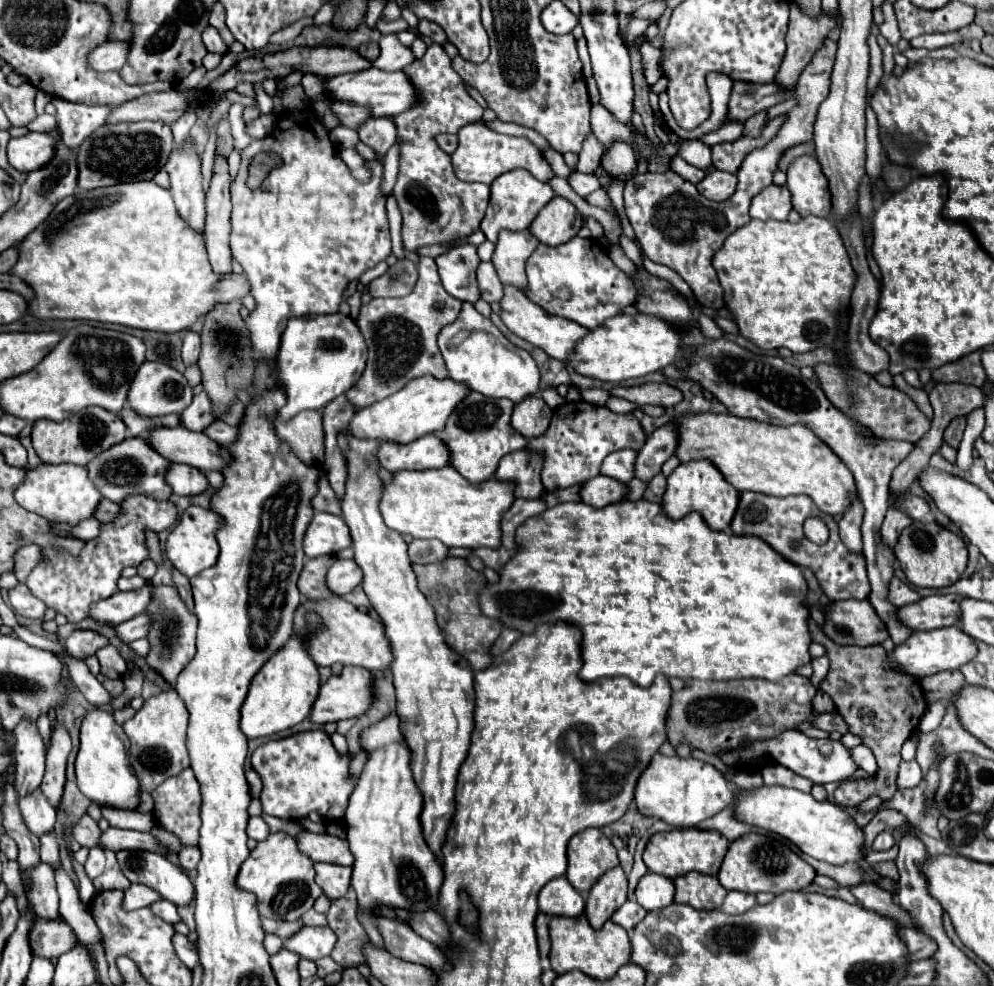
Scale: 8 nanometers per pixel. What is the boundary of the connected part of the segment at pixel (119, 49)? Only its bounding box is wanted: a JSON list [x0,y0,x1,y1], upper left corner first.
[88,41,130,71]

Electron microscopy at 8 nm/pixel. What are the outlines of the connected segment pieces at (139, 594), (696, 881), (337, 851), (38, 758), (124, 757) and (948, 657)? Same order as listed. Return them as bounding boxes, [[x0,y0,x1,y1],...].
[[90,581,152,625],[674,871,728,909],[298,831,354,865],[14,723,44,799],[76,709,140,811],[888,627,978,677]]

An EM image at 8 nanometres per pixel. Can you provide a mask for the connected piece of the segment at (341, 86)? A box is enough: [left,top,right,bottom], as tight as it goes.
[326,67,418,117]

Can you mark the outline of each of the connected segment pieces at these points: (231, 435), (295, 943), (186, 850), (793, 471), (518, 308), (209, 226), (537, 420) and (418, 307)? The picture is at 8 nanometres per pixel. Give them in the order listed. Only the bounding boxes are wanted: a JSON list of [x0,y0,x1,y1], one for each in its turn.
[[204,421,238,445],[284,925,338,959],[178,845,200,871],[676,413,854,515],[500,287,588,363],[206,153,230,273],[512,395,552,439],[346,257,462,411]]

